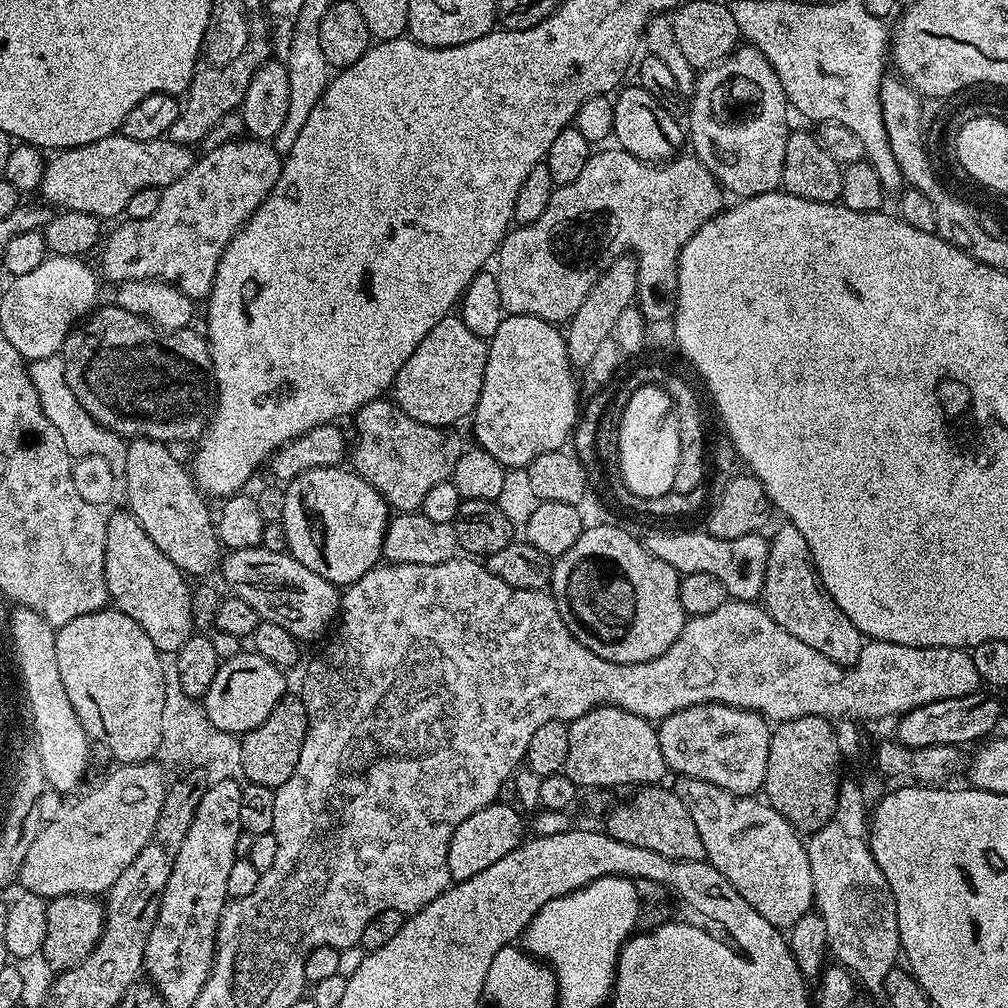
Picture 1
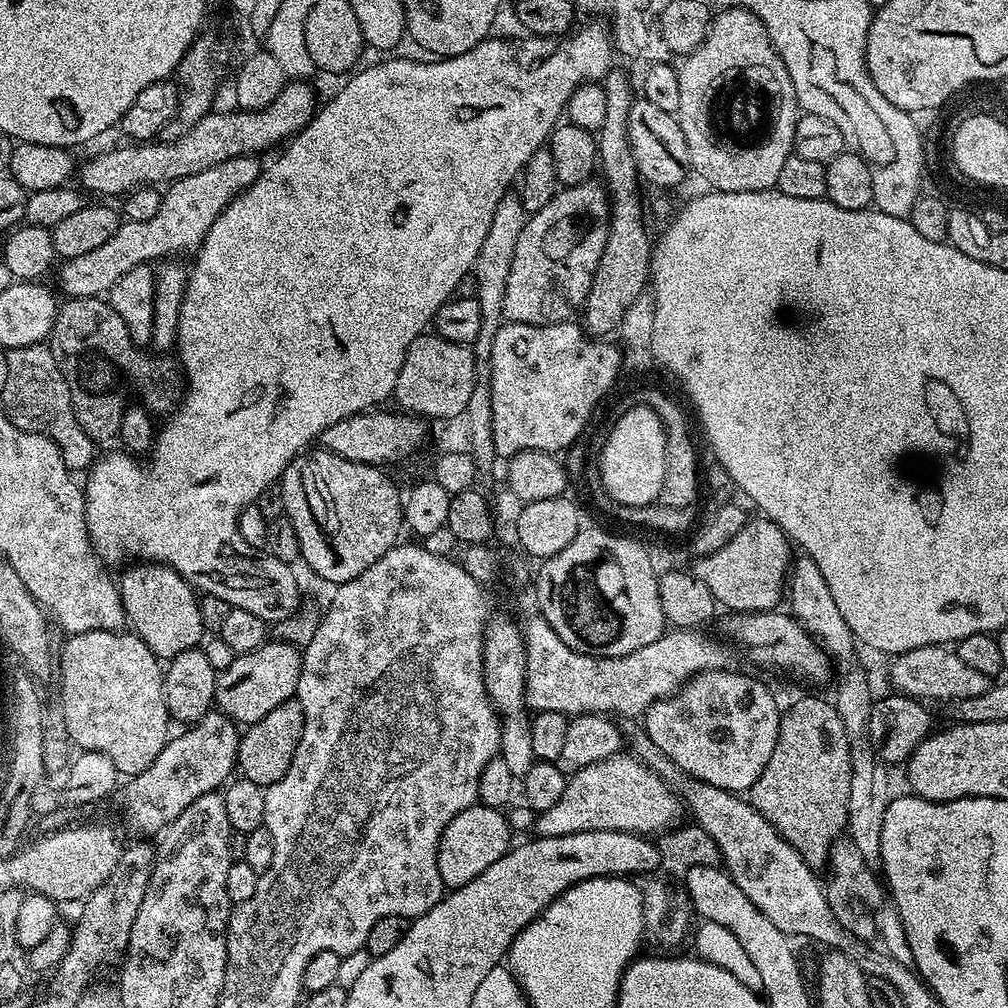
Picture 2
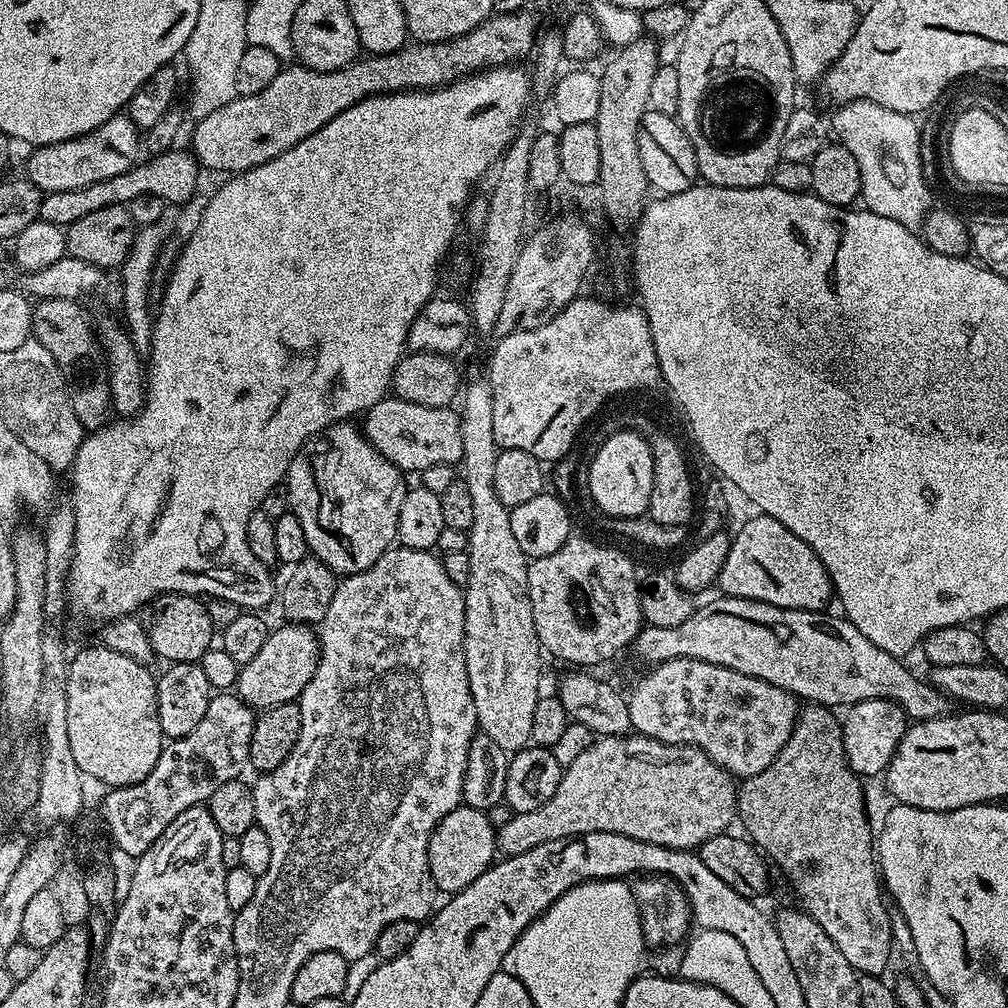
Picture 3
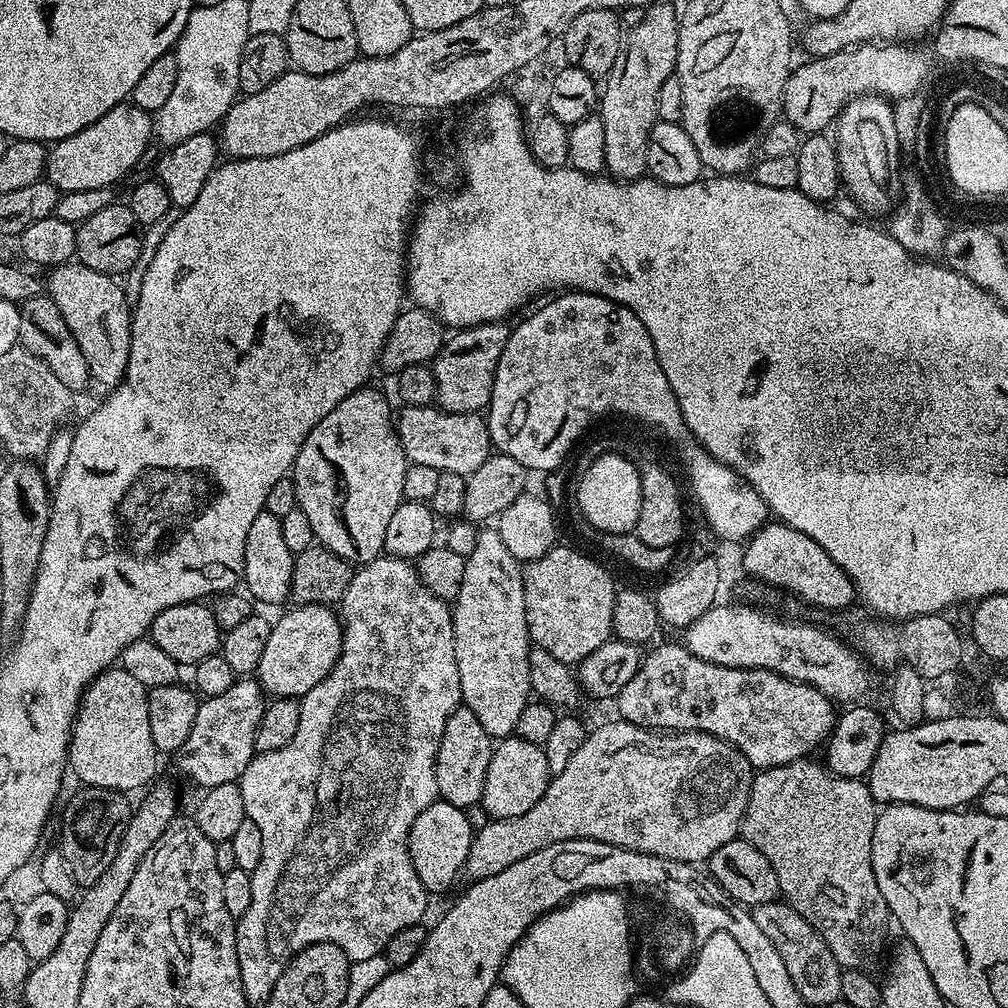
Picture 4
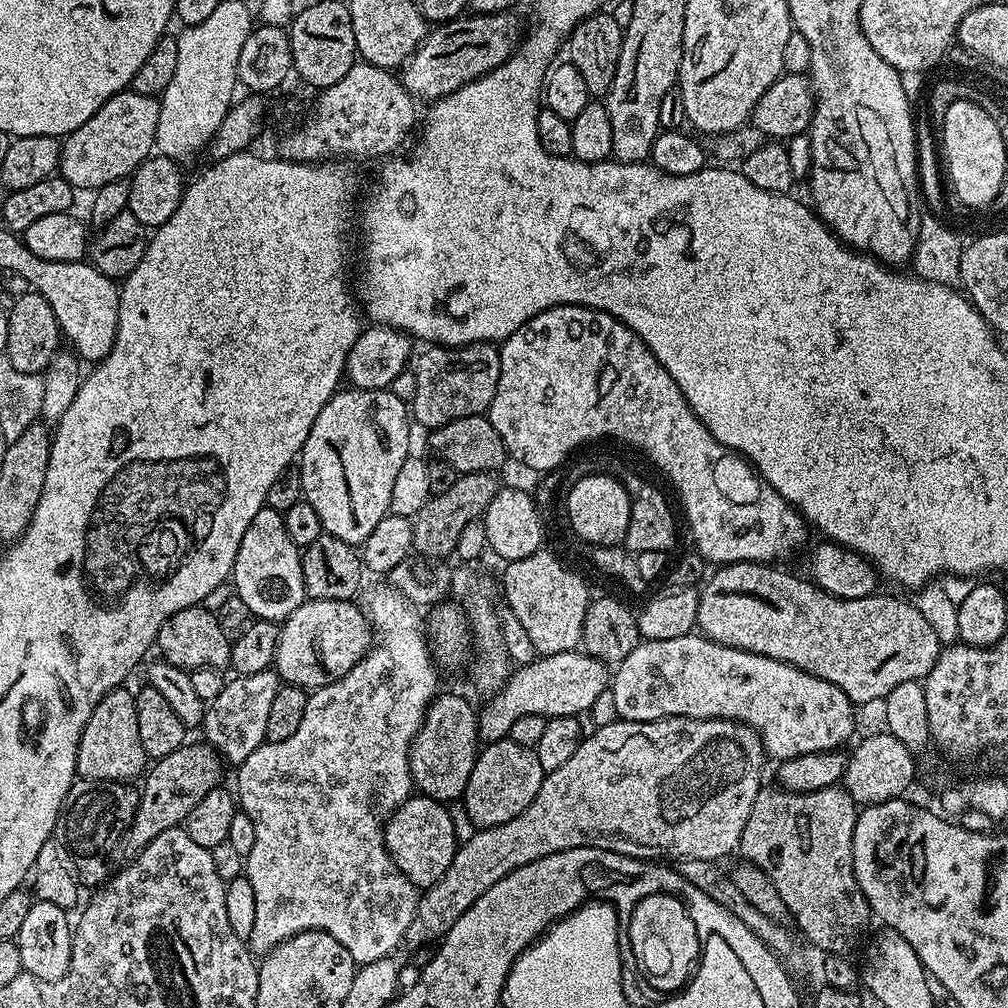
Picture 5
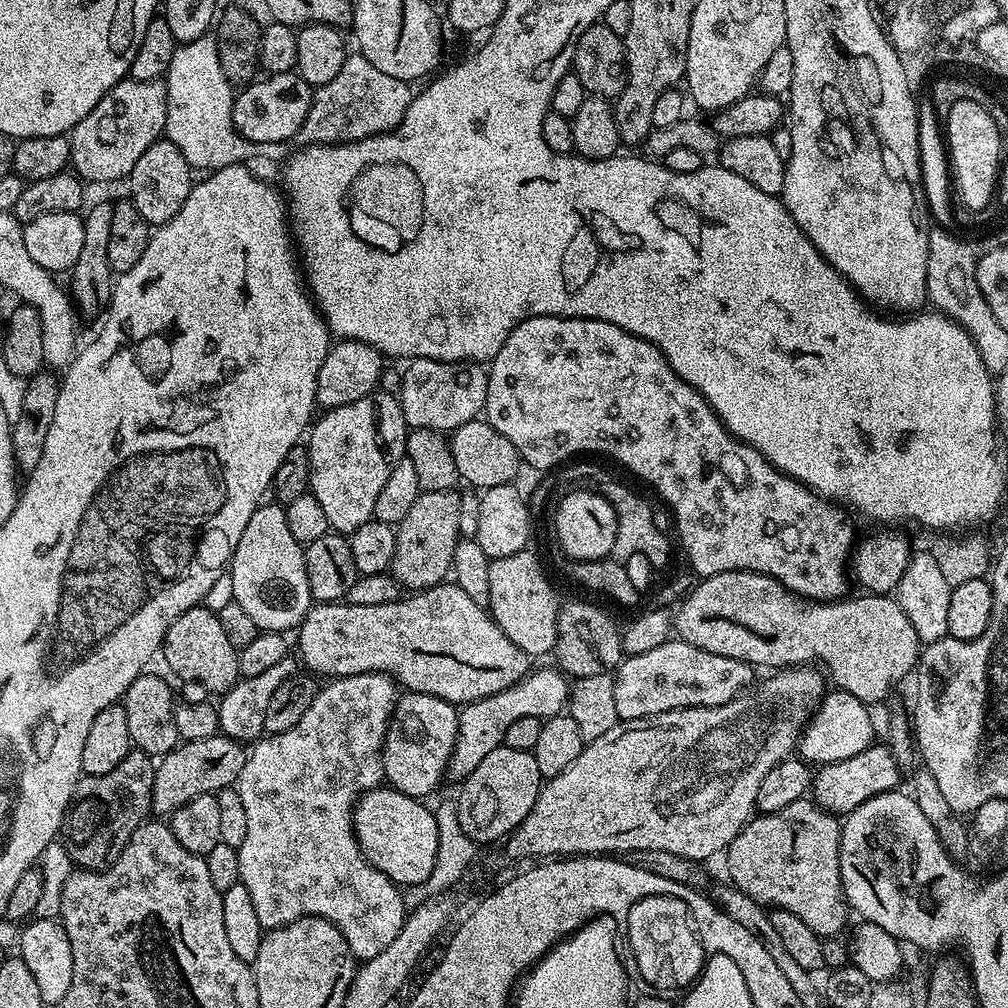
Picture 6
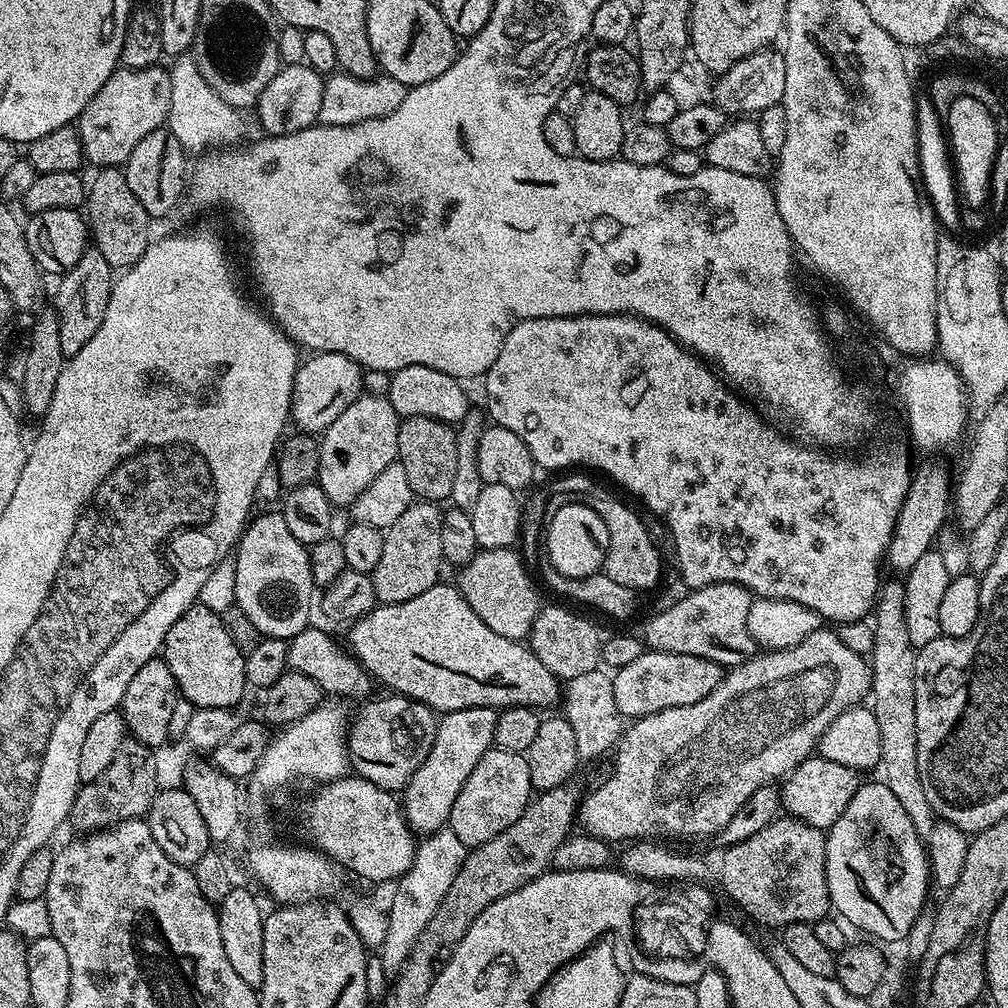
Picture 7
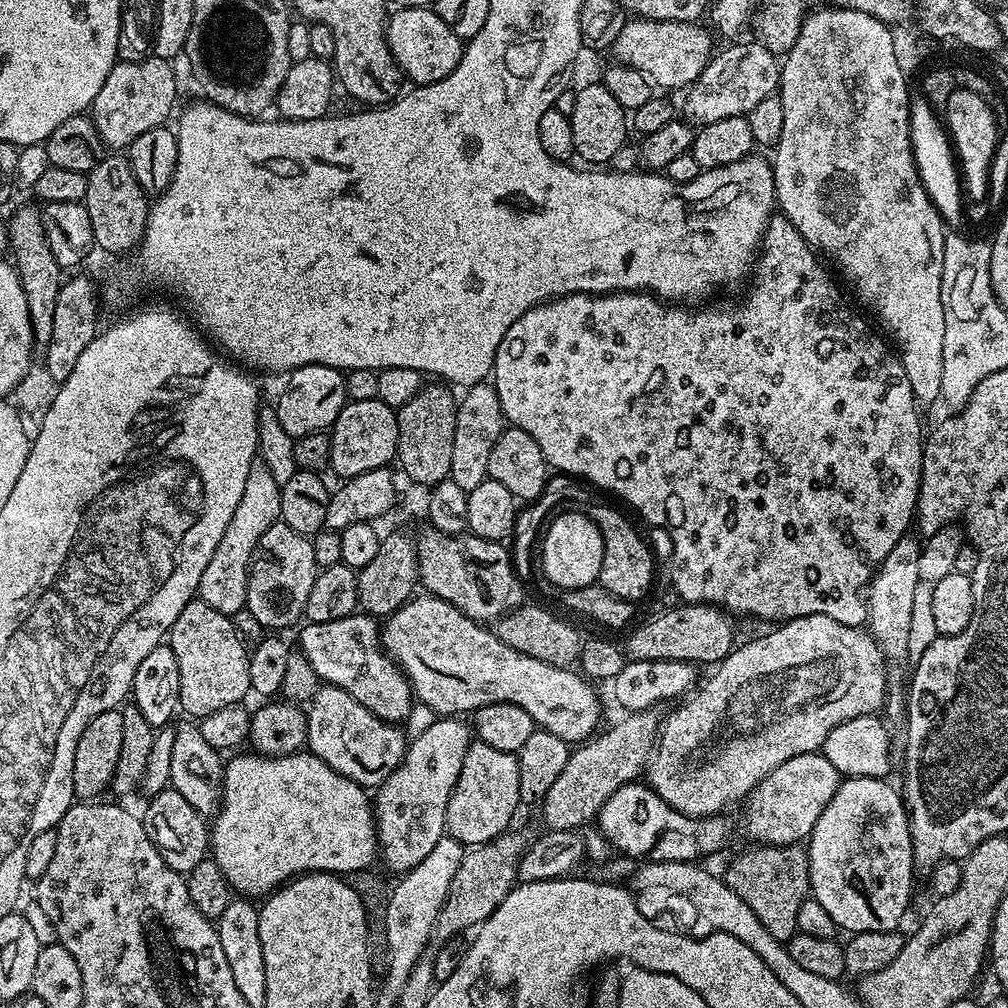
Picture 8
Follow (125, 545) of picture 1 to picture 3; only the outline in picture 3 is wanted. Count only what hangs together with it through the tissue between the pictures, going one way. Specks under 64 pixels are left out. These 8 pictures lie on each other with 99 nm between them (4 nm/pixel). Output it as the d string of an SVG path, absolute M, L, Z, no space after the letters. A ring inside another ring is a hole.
M165 592L149 601L142 609L142 623L146 630L146 638L150 638L150 646L157 657L164 662L174 664L194 664L200 661L214 644L214 629L210 622L207 603L199 596L183 596L181 592Z

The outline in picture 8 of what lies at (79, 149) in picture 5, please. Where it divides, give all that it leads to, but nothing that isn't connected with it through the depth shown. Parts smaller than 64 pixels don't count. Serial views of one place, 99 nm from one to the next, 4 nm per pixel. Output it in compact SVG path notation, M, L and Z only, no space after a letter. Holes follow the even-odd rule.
M150 54L145 60L126 62L121 60L106 74L102 90L94 98L90 115L105 146L112 150L124 150L146 130L167 125L168 115L176 104L176 72L167 60Z

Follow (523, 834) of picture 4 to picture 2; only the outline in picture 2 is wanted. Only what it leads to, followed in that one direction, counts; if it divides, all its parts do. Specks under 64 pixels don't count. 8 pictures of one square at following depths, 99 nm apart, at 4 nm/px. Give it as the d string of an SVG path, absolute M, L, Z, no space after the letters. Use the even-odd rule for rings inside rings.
M621 750L610 758L602 758L602 762L594 762L582 770L571 773L568 776L566 790L562 790L562 798L554 802L550 810L537 815L534 832L537 837L565 836L583 832L635 832L648 838L677 827L685 819L685 805L681 797L677 793L675 796L672 792L676 793L658 774L652 772L635 756Z

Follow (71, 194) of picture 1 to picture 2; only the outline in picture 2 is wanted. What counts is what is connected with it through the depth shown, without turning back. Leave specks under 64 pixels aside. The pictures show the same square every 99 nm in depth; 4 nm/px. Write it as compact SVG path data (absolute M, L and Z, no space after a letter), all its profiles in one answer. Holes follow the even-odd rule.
M293 79L291 82L285 83L282 94L278 94L278 98L274 98L274 102L270 102L270 106L266 106L257 112L245 112L237 110L230 113L218 113L211 111L207 116L195 121L177 140L172 140L169 144L160 144L161 142L132 142L127 146L129 148L112 148L109 152L100 152L93 160L88 160L78 172L79 187L85 193L91 194L96 198L108 198L104 196L123 197L132 191L133 188L141 186L167 186L174 180L181 180L190 174L202 174L202 170L206 170L210 166L218 166L218 162L226 162L230 158L238 158L239 156L251 156L253 154L261 154L267 148L272 148L275 144L283 145L292 139L297 132L300 132L306 125L310 123L312 117L318 111L318 103L316 104L316 96L312 93L311 83L305 82L303 79Z

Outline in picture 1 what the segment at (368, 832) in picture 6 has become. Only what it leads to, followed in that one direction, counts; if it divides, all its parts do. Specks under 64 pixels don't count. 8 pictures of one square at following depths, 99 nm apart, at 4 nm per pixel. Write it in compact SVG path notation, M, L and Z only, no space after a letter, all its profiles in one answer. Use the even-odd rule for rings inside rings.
M497 802L470 814L470 818L466 818L466 822L462 822L458 830L454 830L448 855L453 881L459 882L466 878L474 878L474 874L482 874L482 870L494 866L498 858L506 858L506 854L520 847L526 836L526 820L519 816L521 813L511 803L504 803Z

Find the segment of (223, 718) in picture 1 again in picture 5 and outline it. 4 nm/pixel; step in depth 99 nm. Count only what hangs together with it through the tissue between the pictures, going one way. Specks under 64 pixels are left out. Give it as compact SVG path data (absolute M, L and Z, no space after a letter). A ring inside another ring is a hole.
M305 599L304 603L294 610L280 624L280 637L274 669L284 684L293 684L305 690L315 690L338 682L366 655L374 643L371 624L364 616L363 607L352 600L314 600Z

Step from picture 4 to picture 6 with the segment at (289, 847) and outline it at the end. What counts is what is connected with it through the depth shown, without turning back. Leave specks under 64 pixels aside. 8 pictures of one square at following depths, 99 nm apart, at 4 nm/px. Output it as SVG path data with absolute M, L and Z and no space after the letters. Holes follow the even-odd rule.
M367 672L357 676L341 676L327 681L328 684L319 689L310 702L310 710L302 714L298 726L290 726L282 734L268 734L251 745L248 752L246 766L242 766L242 774L236 779L234 785L236 793L242 798L242 810L246 810L246 839L238 850L238 866L240 867L240 883L250 890L250 899L254 901L254 910L258 910L258 922L261 929L271 930L281 928L303 916L320 916L329 920L340 931L342 938L350 946L353 957L363 962L382 954L394 938L398 938L398 930L402 930L406 915L405 893L386 874L382 874L362 854L356 836L352 832L352 810L356 807L357 800L369 792L371 788L381 787L385 779L381 752L385 746L385 736L389 731L389 721L393 716L393 709L398 699L398 685L390 676L383 672Z

